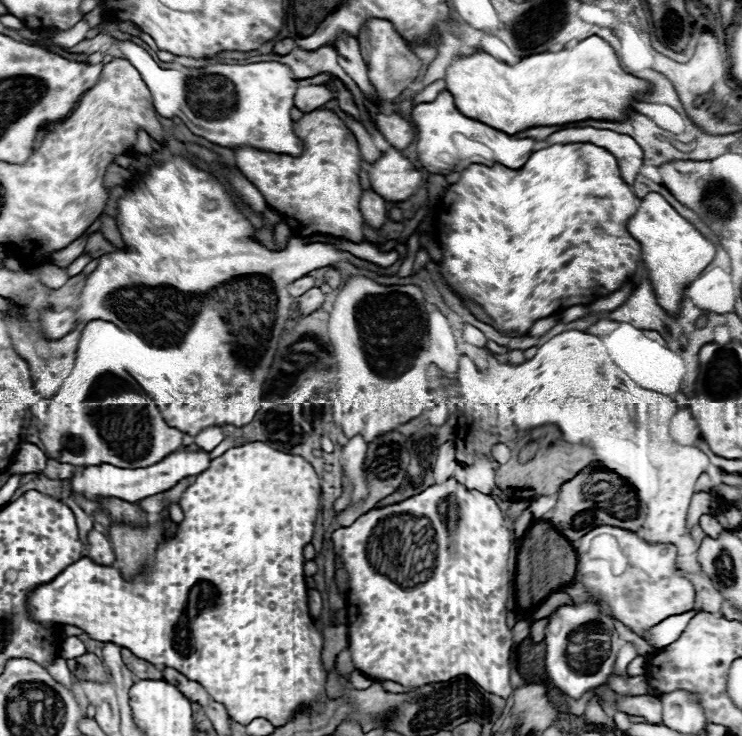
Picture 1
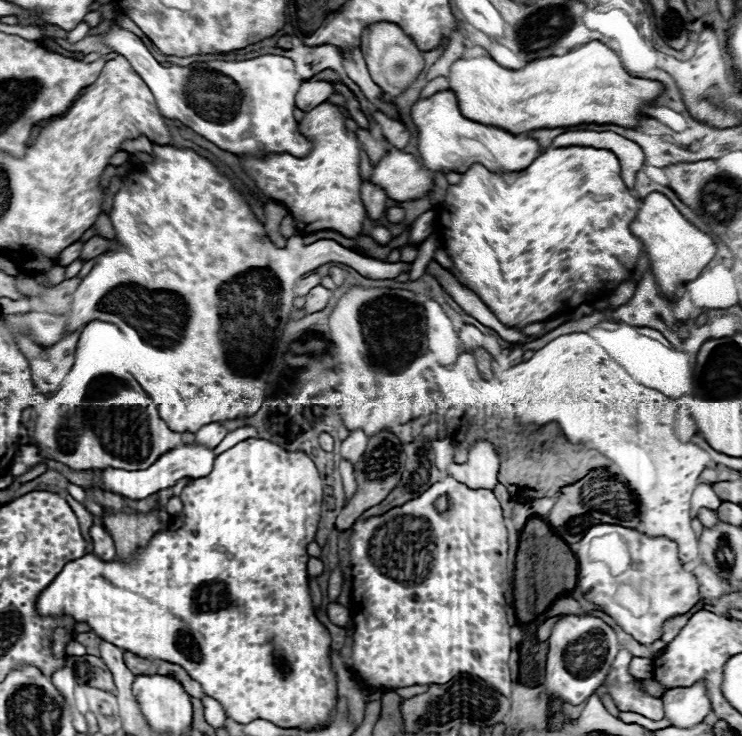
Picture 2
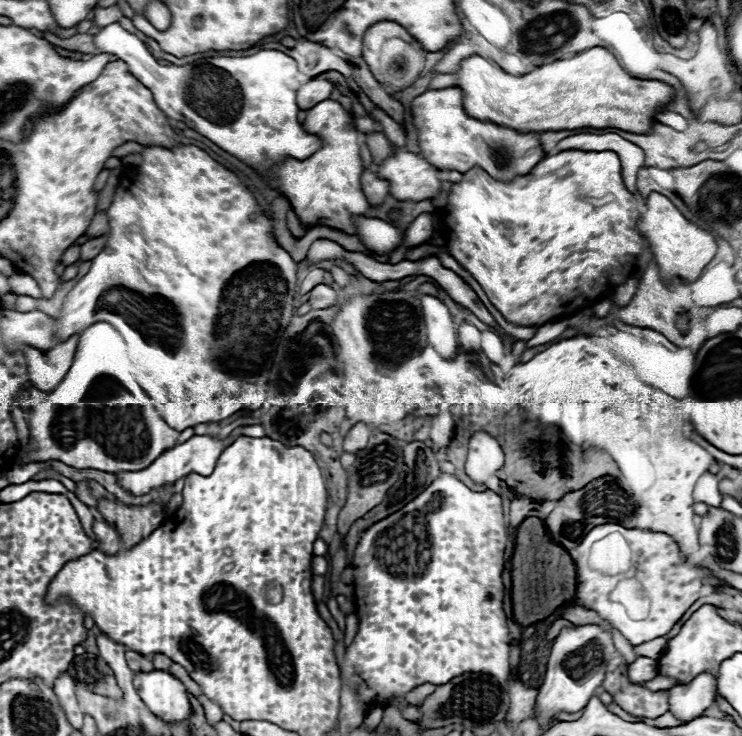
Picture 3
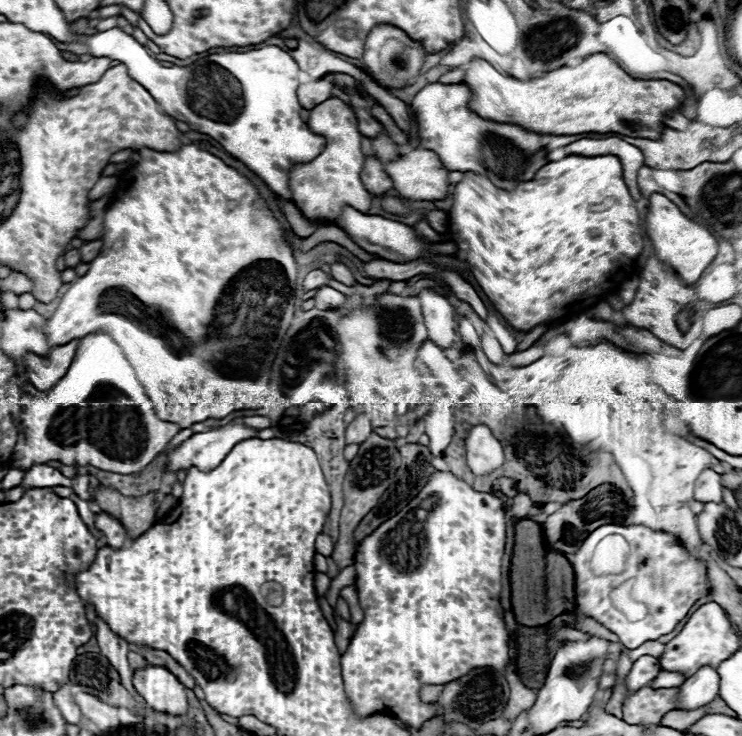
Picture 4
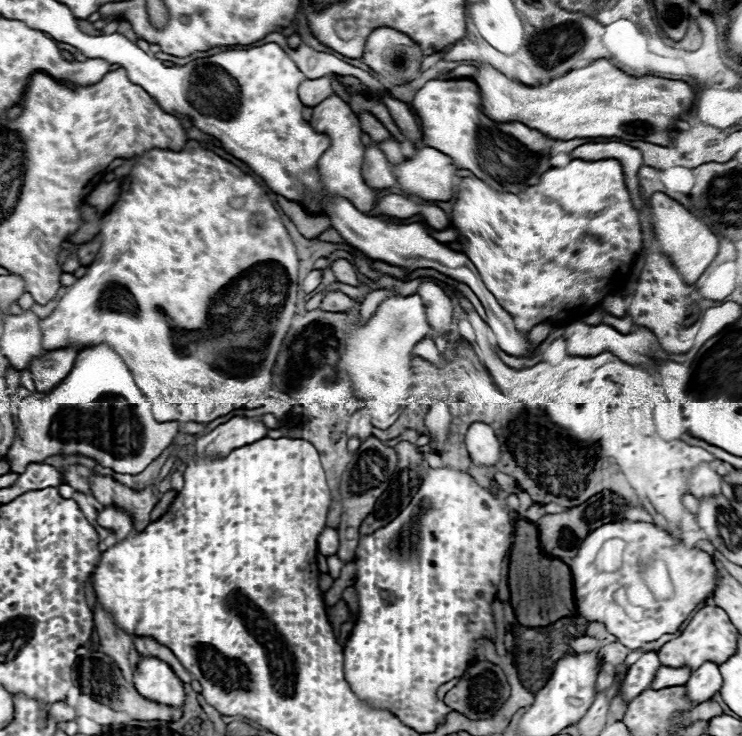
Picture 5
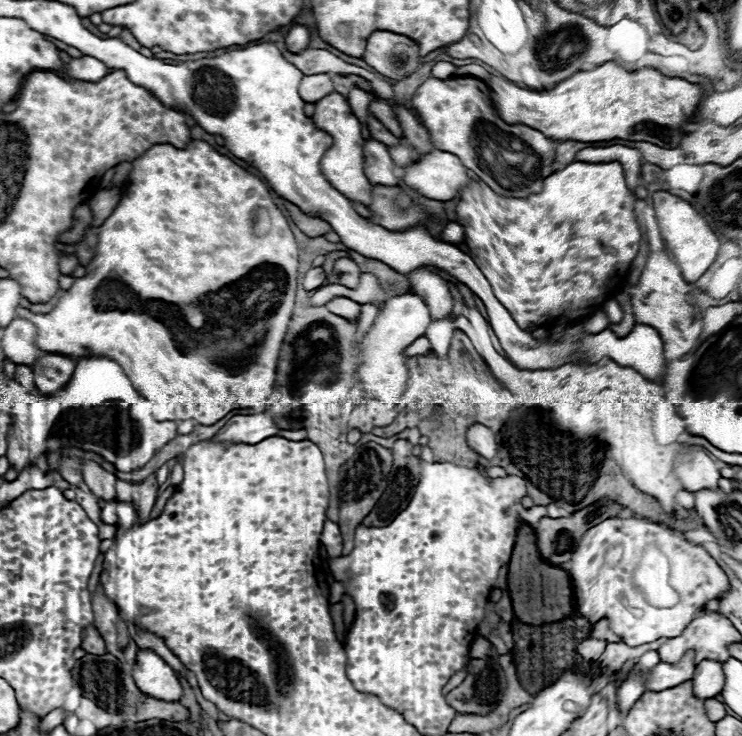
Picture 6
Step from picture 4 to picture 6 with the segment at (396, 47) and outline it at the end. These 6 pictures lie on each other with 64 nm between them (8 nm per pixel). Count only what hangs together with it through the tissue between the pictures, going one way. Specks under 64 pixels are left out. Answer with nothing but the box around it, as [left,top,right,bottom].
[364,30,420,80]

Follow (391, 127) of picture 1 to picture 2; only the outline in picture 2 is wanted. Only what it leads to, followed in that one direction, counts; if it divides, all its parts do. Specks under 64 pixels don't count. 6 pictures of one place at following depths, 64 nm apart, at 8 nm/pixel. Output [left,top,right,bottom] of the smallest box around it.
[374,112,410,148]

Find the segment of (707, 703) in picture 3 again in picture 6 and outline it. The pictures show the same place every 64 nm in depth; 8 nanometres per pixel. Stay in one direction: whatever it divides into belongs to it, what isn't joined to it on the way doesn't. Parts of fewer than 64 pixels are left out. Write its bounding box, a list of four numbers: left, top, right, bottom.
[692,660,724,698]

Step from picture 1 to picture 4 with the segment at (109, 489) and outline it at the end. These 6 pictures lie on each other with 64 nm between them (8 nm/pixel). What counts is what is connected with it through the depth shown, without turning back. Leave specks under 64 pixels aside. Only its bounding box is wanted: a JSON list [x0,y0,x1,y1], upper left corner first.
[162,420,258,472]

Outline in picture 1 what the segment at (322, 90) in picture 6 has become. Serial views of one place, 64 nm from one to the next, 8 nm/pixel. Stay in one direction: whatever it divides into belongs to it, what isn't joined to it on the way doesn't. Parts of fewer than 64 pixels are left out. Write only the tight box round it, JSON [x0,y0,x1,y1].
[294,84,334,112]

